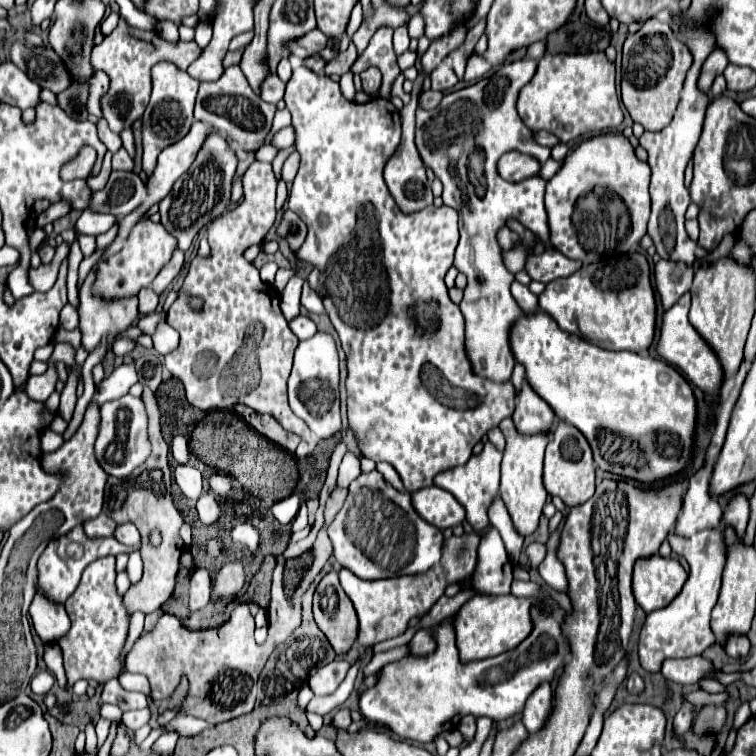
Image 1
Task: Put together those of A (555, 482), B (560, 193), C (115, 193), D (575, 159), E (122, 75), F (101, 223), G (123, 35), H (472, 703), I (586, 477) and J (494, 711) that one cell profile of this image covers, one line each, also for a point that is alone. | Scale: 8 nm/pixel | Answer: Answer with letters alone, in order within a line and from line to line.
A I
B D
C
E G
F
H J

